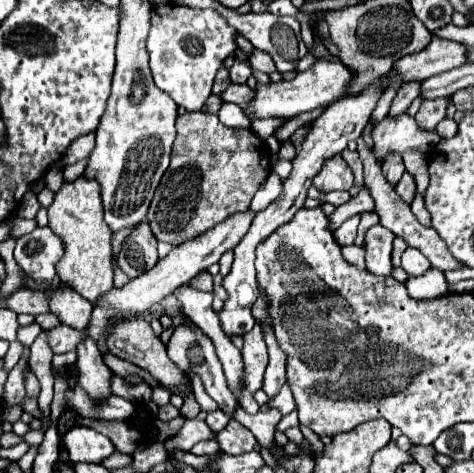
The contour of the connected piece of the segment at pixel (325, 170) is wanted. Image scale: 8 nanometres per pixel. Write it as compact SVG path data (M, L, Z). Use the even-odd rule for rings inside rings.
M337 155L337 157L331 157L329 161L325 161L321 171L315 175L313 185L323 193L349 191L349 187L353 185L353 173L351 173L349 165L343 161L343 157Z

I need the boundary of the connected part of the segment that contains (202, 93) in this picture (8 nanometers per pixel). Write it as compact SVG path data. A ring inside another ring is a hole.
M157 5L151 11L151 29L147 38L149 67L159 89L187 111L201 111L211 95L211 85L223 61L237 51L235 29L213 9L189 9L183 5Z

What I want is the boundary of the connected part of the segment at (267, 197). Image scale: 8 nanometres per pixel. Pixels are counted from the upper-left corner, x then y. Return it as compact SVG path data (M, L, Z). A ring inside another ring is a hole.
M271 173L265 183L261 185L261 189L255 193L253 201L251 201L251 211L259 213L261 209L265 209L269 203L273 203L281 193L281 177L277 173Z

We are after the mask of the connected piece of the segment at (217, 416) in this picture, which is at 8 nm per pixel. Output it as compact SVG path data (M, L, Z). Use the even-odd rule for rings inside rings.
M217 409L217 411L211 411L209 415L207 415L207 419L205 419L205 423L217 433L217 431L221 431L221 429L225 429L227 427L227 423L229 423L229 417L221 411L221 409Z

